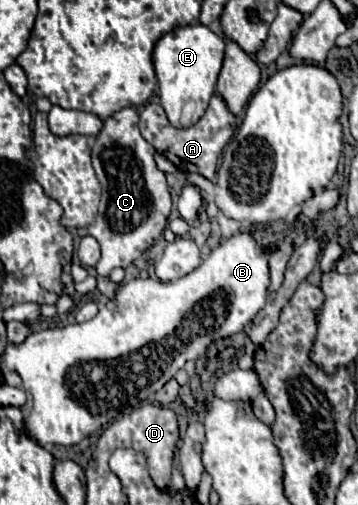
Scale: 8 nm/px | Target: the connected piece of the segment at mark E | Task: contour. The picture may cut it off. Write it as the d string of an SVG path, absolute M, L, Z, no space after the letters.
M200 23L176 27L156 43L152 57L158 75L160 103L168 121L174 127L188 127L188 123L196 123L196 119L200 119L208 109L208 101L214 95L224 61L224 39Z

